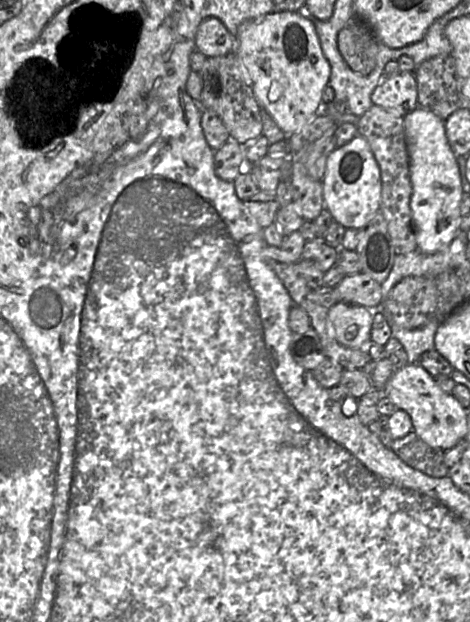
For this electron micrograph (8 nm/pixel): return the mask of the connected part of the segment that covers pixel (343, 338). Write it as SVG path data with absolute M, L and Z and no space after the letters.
M339 301L327 313L334 339L343 346L361 349L370 342L373 310Z

